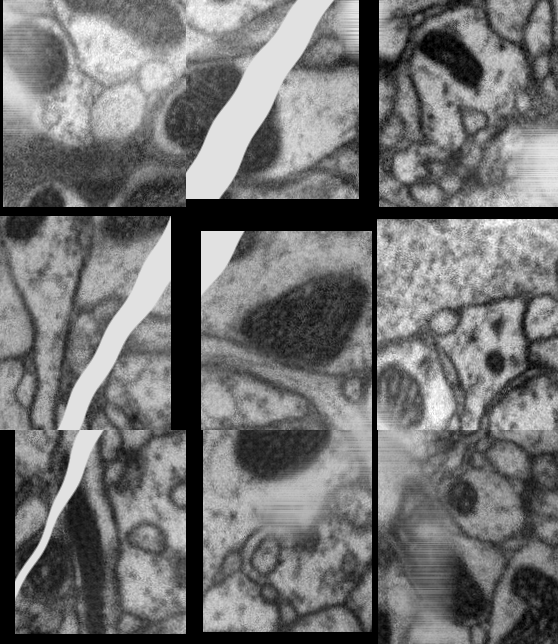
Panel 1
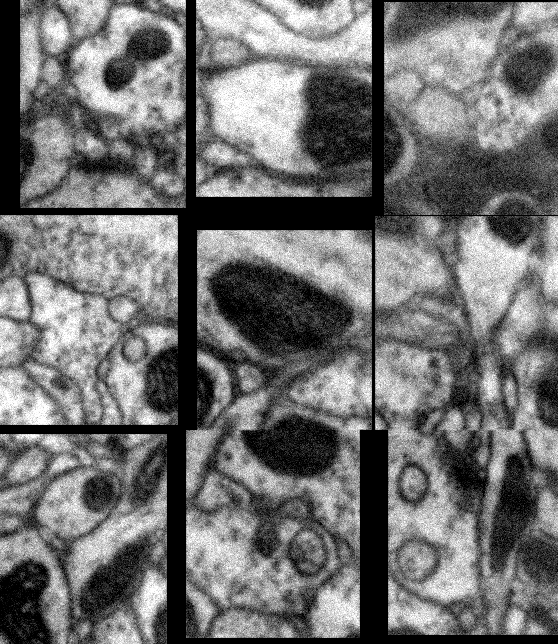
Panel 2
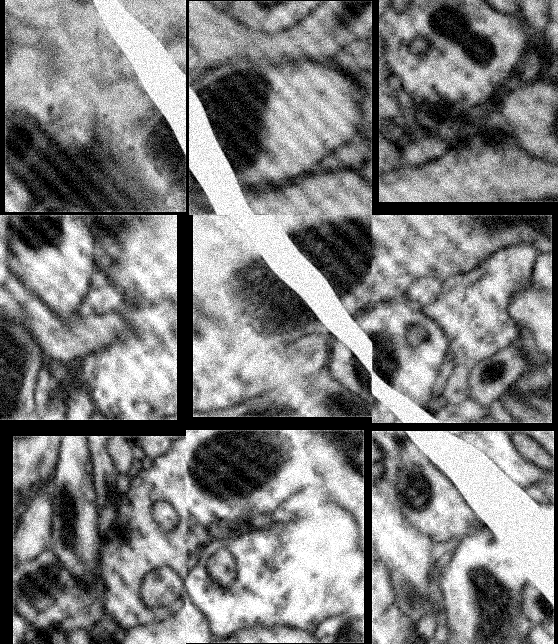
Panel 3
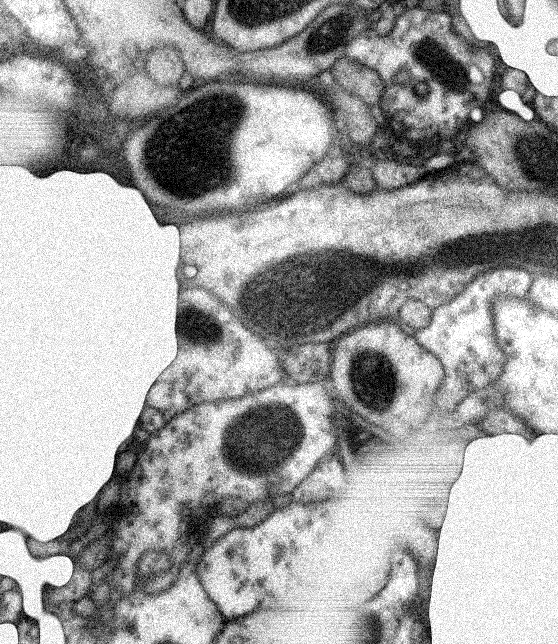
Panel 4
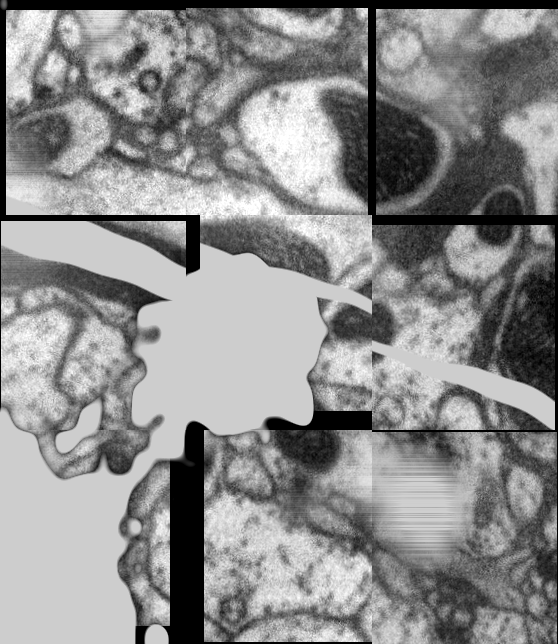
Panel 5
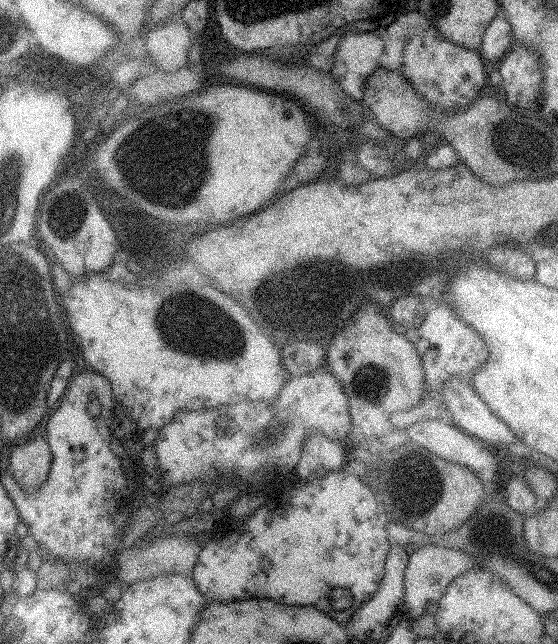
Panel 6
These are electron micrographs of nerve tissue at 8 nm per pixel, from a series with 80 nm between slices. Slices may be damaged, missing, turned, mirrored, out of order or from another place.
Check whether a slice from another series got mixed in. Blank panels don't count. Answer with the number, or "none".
none

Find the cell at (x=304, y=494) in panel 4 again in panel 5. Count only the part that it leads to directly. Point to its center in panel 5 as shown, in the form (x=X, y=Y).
(x=244, y=473)

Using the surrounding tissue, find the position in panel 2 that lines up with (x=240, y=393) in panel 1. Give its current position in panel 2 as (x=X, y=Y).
(x=354, y=384)

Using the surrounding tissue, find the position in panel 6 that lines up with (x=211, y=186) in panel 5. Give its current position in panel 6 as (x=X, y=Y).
(x=348, y=195)

